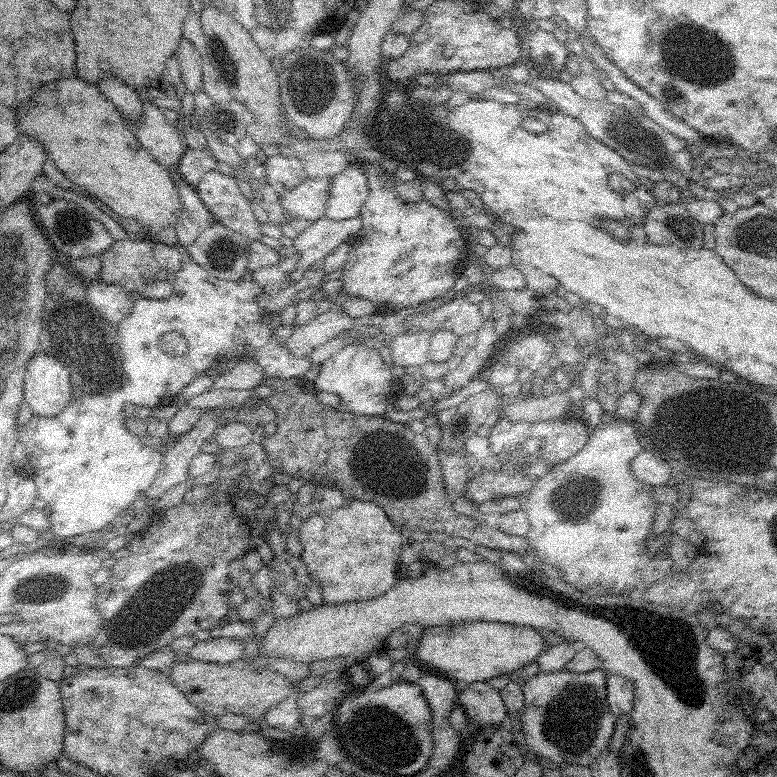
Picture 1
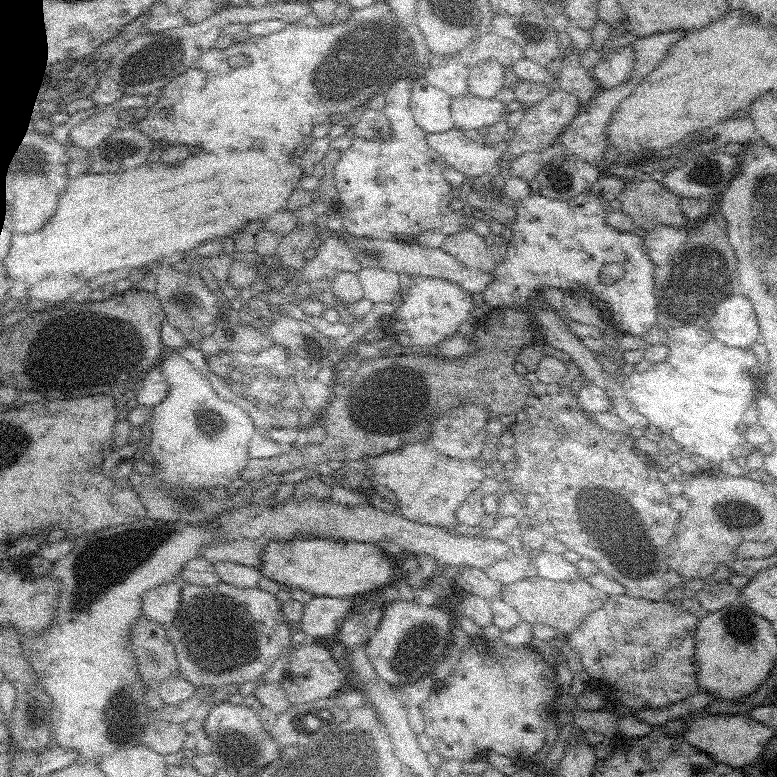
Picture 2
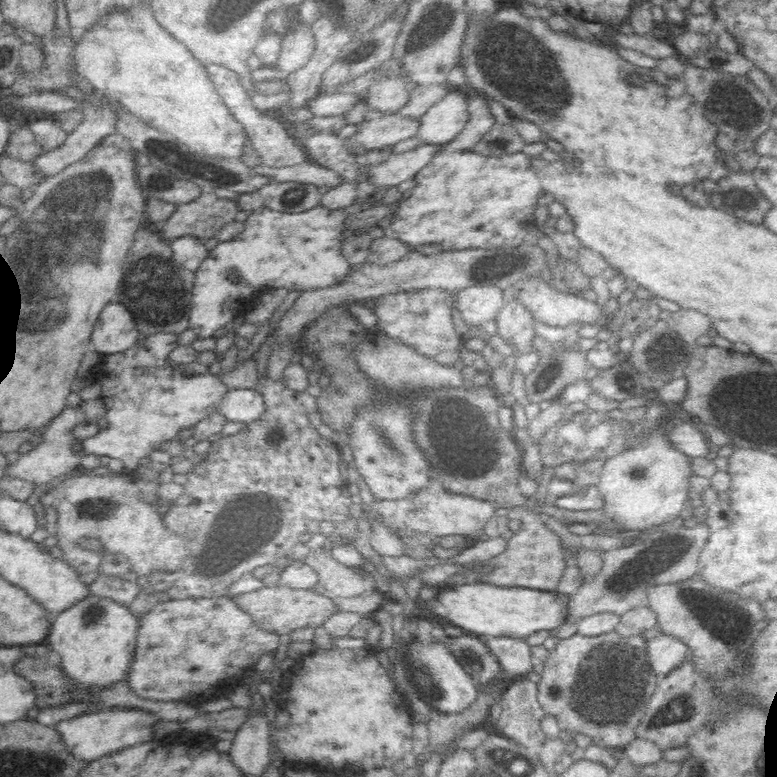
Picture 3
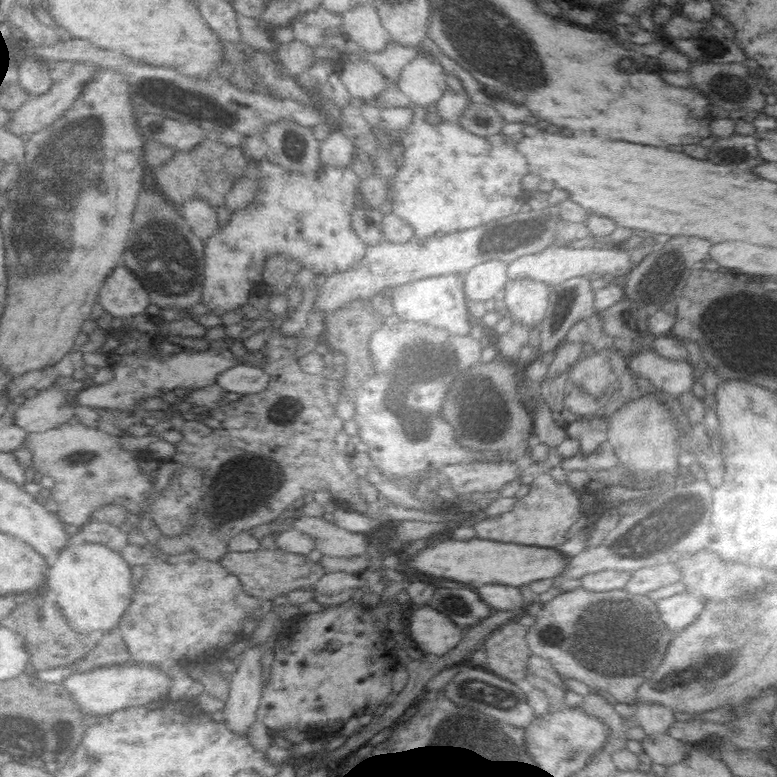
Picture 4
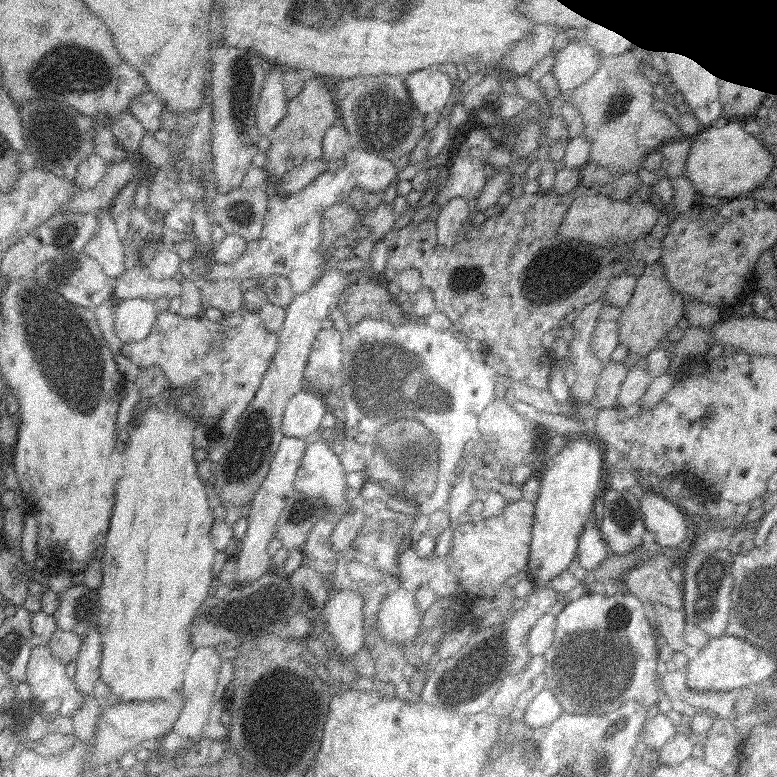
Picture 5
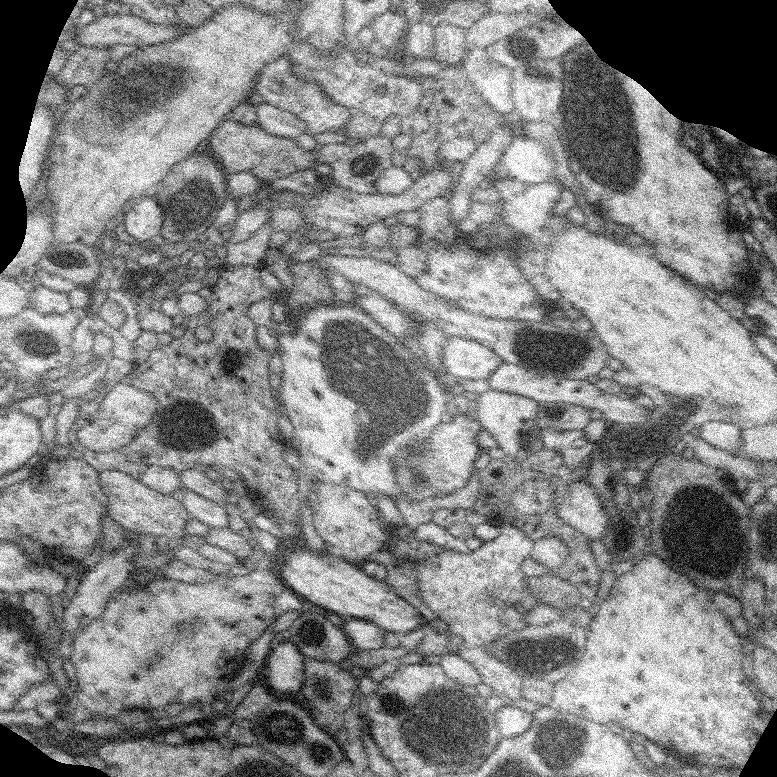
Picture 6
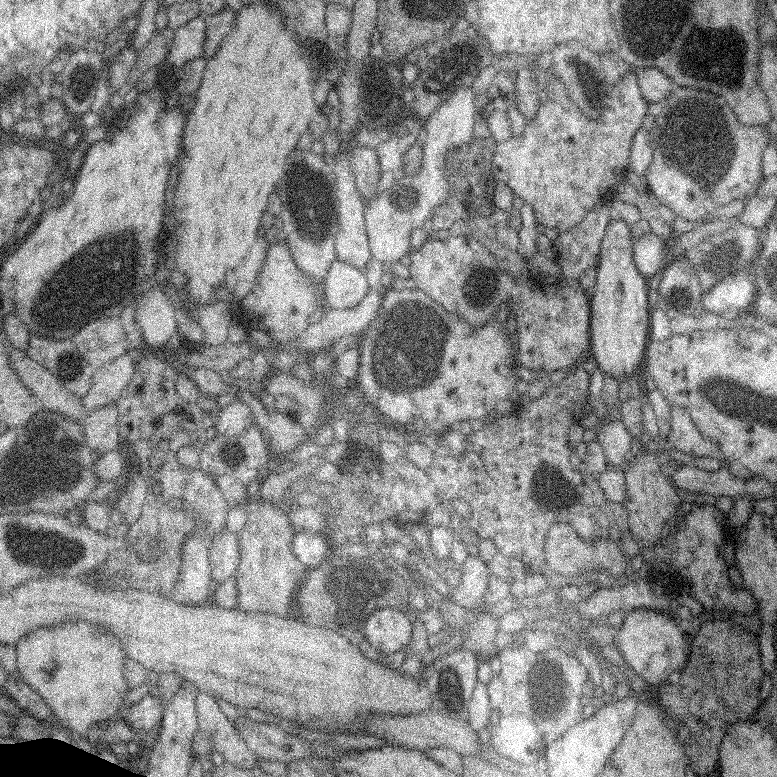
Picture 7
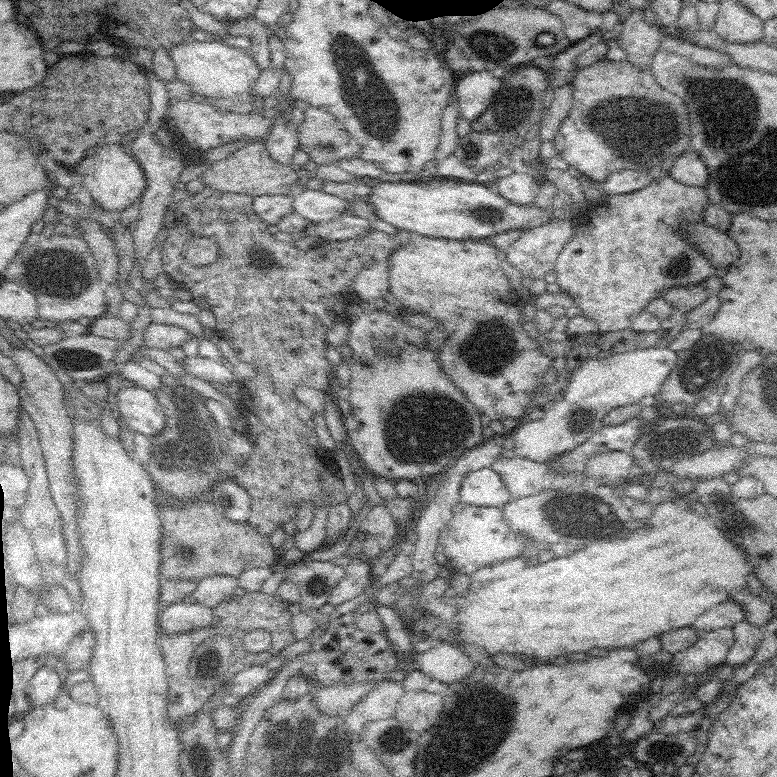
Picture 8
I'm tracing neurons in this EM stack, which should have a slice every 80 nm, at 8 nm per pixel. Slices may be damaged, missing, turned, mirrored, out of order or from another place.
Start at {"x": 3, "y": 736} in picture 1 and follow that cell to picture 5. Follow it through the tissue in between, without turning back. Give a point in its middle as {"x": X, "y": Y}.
{"x": 727, "y": 163}

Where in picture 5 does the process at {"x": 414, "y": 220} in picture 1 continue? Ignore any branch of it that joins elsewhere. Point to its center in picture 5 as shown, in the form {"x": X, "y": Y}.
{"x": 221, "y": 366}

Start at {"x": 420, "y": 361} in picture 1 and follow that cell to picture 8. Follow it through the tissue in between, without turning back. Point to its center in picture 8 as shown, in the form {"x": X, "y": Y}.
{"x": 484, "y": 487}

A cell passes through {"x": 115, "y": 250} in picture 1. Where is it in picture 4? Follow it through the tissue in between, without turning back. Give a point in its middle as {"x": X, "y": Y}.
{"x": 207, "y": 174}

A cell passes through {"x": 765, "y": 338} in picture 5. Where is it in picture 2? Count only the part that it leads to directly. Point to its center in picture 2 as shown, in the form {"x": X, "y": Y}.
{"x": 575, "y": 769}

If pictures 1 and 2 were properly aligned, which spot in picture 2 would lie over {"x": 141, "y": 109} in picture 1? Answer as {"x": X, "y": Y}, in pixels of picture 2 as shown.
{"x": 646, "y": 43}

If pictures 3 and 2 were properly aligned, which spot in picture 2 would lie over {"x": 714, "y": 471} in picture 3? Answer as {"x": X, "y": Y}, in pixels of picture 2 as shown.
{"x": 137, "y": 419}

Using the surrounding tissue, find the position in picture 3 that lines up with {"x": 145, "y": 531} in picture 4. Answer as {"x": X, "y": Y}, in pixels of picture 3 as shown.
{"x": 152, "y": 576}

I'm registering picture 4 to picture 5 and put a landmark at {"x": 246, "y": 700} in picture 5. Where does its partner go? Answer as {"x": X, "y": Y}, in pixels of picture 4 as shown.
{"x": 743, "y": 296}

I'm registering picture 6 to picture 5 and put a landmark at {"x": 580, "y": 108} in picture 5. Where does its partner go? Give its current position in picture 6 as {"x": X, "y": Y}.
{"x": 71, "y": 331}

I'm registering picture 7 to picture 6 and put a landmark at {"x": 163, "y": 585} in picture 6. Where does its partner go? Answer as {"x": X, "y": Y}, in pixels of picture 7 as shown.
{"x": 704, "y": 437}

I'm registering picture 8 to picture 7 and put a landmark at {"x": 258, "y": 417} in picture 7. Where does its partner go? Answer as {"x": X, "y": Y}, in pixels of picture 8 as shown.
{"x": 355, "y": 567}

